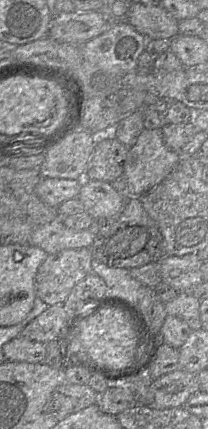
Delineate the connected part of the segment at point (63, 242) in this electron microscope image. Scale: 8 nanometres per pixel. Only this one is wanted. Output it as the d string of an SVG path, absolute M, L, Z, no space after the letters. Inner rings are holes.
M59 218L38 227L31 234L30 245L44 250L47 254L58 253L66 249L90 248L99 231L99 221L86 230L69 229Z

